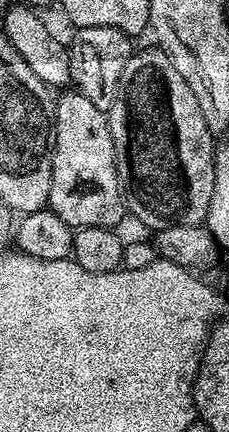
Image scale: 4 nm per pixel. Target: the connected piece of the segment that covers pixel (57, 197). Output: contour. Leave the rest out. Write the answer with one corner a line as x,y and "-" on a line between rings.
78,92
58,97
53,111
53,167
48,209
74,228
116,227
127,207
117,178
115,144
111,140
108,113
95,108

